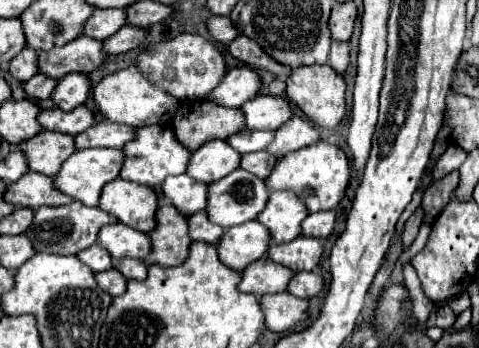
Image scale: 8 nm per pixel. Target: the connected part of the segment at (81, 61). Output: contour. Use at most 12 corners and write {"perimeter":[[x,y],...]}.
{"perimeter":[[75,37],[39,53],[39,73],[61,79],[103,63],[101,41]]}

